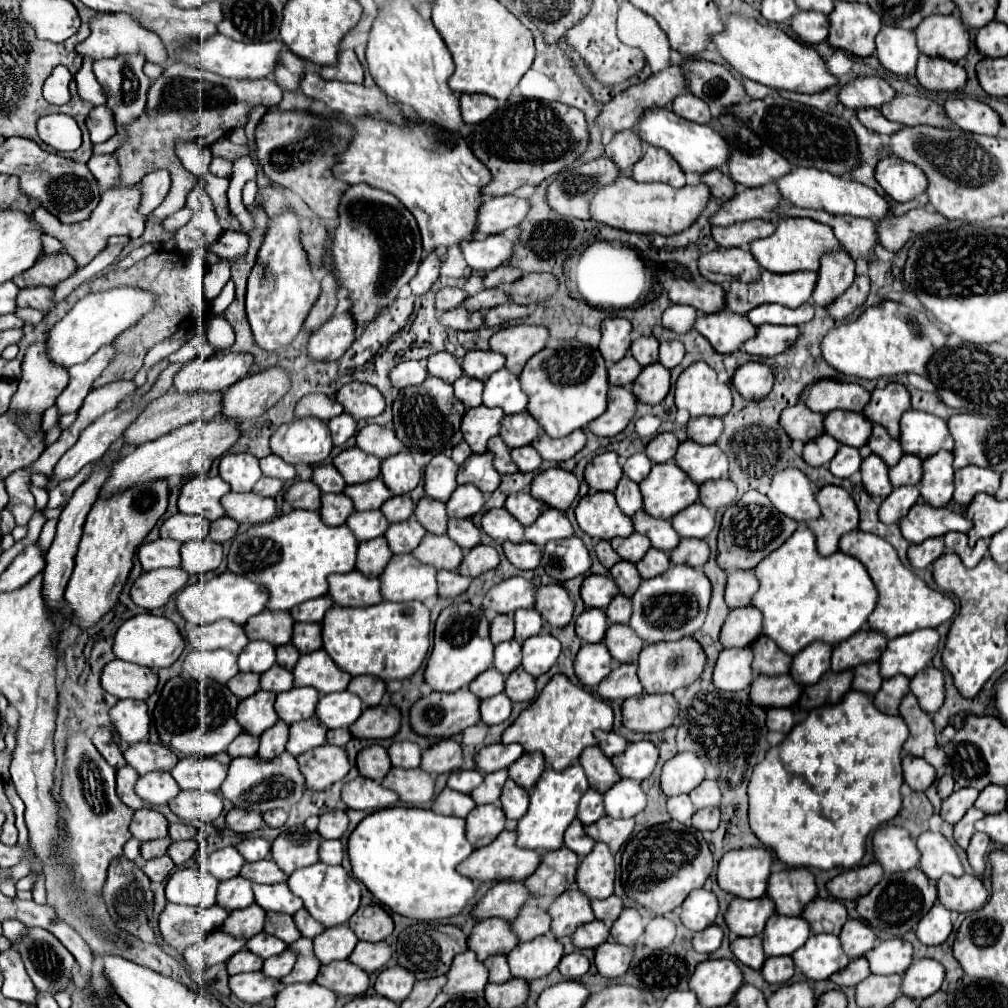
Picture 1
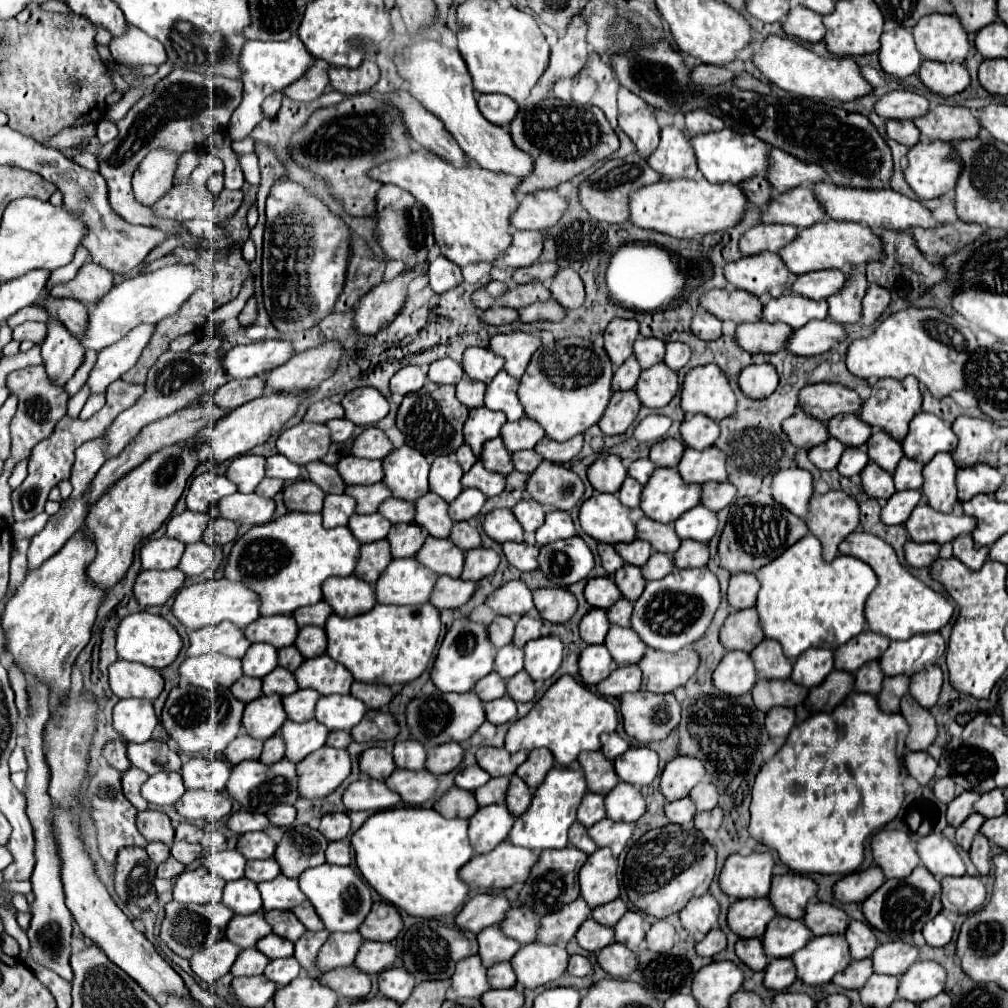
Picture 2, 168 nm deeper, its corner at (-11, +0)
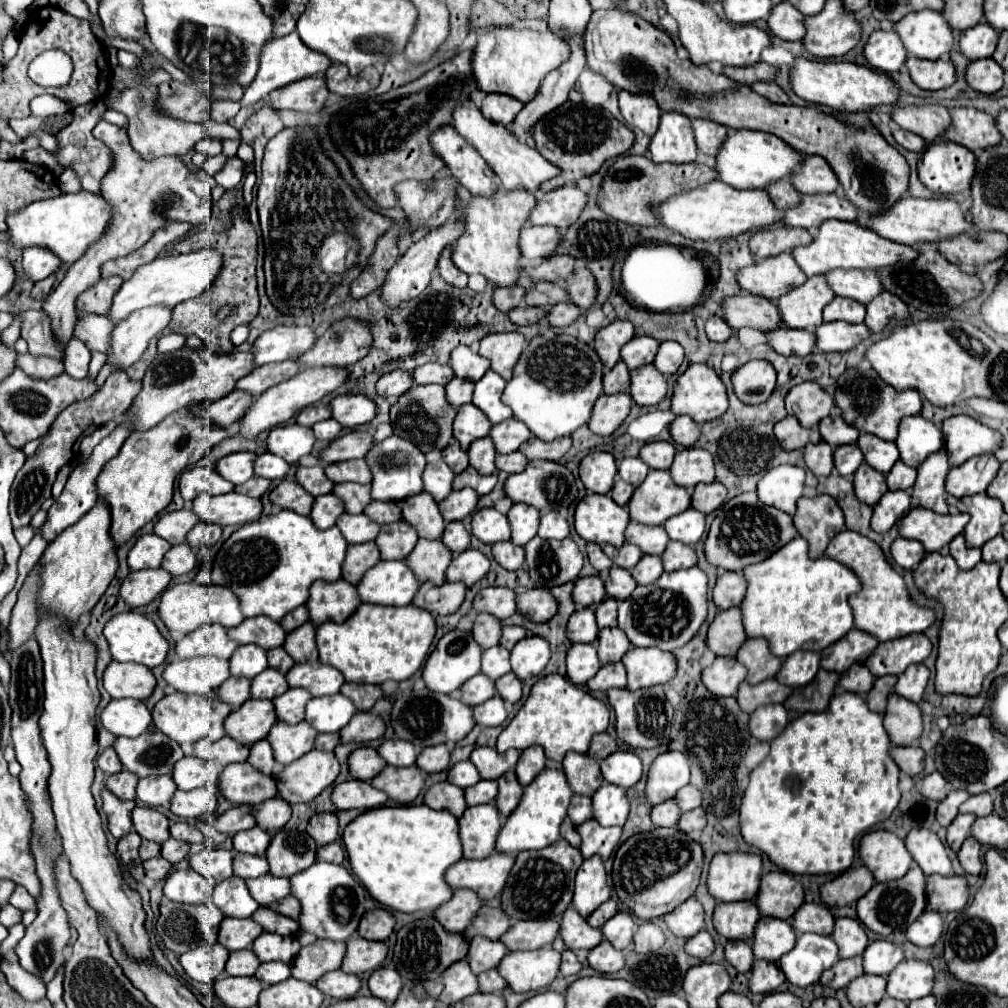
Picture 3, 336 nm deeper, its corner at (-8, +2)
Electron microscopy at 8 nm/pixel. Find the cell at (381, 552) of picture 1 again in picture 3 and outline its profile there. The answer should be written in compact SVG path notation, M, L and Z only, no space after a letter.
M374 542L348 546L348 552L342 564L342 578L348 580L350 584L358 584L364 572L378 562L380 562L380 552Z

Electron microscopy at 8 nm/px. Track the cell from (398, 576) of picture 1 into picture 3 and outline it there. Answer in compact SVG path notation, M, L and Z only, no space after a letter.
M400 560L376 564L364 574L364 580L356 586L360 590L360 600L370 604L386 606L408 606L418 590L420 582L412 570Z

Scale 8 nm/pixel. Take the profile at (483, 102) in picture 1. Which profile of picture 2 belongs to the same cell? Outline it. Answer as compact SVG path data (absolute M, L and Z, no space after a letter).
M481 94L477 98L477 106L481 114L491 124L497 124L497 126L511 124L517 112L517 104L509 96L503 96L503 94Z

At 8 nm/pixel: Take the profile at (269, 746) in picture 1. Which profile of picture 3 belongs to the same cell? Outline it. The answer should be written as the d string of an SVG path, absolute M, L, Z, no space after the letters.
M260 740L260 742L256 742L256 744L250 748L248 762L250 762L254 768L260 768L260 772L268 772L268 776L272 774L274 754L272 754L272 748L270 748L268 740Z

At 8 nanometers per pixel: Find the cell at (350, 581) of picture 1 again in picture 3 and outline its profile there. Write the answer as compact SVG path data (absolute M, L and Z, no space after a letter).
M344 578L336 582L316 580L310 586L310 596L306 602L306 608L310 612L310 622L316 626L326 620L340 624L348 620L348 616L358 606L360 606L360 598L356 586L348 584Z

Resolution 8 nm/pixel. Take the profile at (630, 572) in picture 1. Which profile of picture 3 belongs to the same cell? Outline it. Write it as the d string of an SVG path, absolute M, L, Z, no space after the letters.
M612 566L610 570L610 578L606 580L606 592L610 598L616 598L616 600L626 600L636 588L636 582L632 578L632 574L624 568L618 568L618 566Z

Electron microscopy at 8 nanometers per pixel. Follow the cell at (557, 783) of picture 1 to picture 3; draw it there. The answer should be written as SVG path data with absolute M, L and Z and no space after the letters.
M542 770L532 780L532 784L528 784L524 788L518 808L508 816L506 824L500 828L500 834L496 840L496 850L514 856L522 850L546 848L546 846L554 844L560 838L560 822L566 818L570 798L572 798L572 790L566 782L564 772L562 770Z

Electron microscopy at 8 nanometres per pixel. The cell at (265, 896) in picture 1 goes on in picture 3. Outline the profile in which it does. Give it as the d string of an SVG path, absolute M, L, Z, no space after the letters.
M264 874L264 876L258 876L258 878L248 878L246 884L248 884L248 890L252 892L252 898L260 906L282 900L284 896L290 894L288 878L278 878L278 876Z

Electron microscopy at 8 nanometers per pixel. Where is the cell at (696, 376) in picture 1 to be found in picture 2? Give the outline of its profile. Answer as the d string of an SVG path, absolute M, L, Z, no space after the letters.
M707 364L687 372L681 408L687 414L705 414L719 422L737 410L737 398L719 366Z

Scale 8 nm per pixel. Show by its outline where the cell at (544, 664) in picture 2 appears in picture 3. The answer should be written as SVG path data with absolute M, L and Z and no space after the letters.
M526 636L510 650L510 664L512 672L520 678L538 676L550 660L550 646L540 636Z

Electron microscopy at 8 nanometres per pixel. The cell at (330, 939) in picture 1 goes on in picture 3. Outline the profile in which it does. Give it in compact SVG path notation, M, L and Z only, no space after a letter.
M316 940L300 948L296 960L290 964L290 974L298 980L312 982L330 972L338 970L346 952L346 942L332 942L332 940Z

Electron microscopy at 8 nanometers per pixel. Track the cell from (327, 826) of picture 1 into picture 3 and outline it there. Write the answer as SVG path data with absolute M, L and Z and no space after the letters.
M320 812L314 814L308 822L308 834L316 840L318 846L330 844L332 840L338 840L338 818L334 812Z

